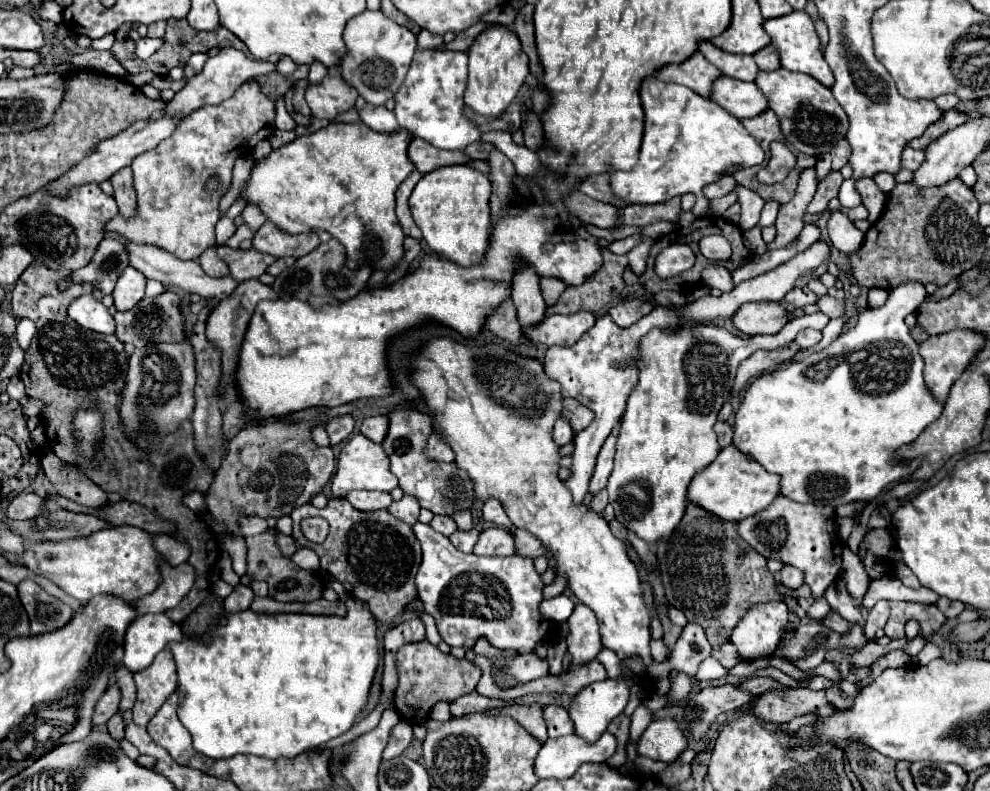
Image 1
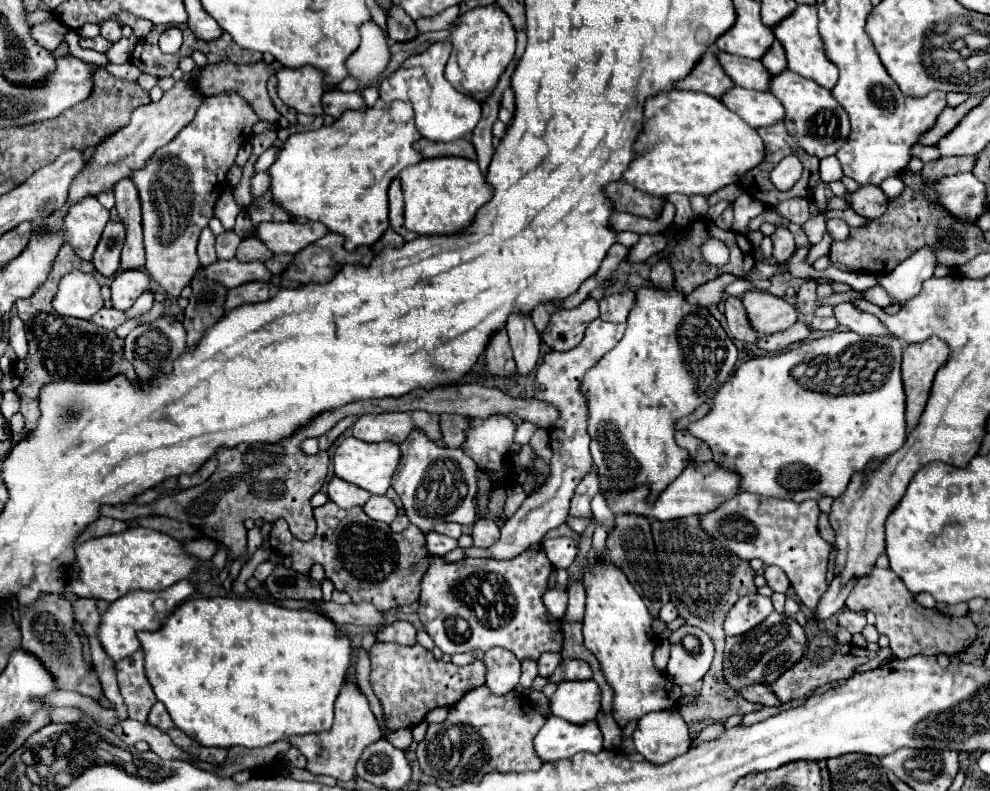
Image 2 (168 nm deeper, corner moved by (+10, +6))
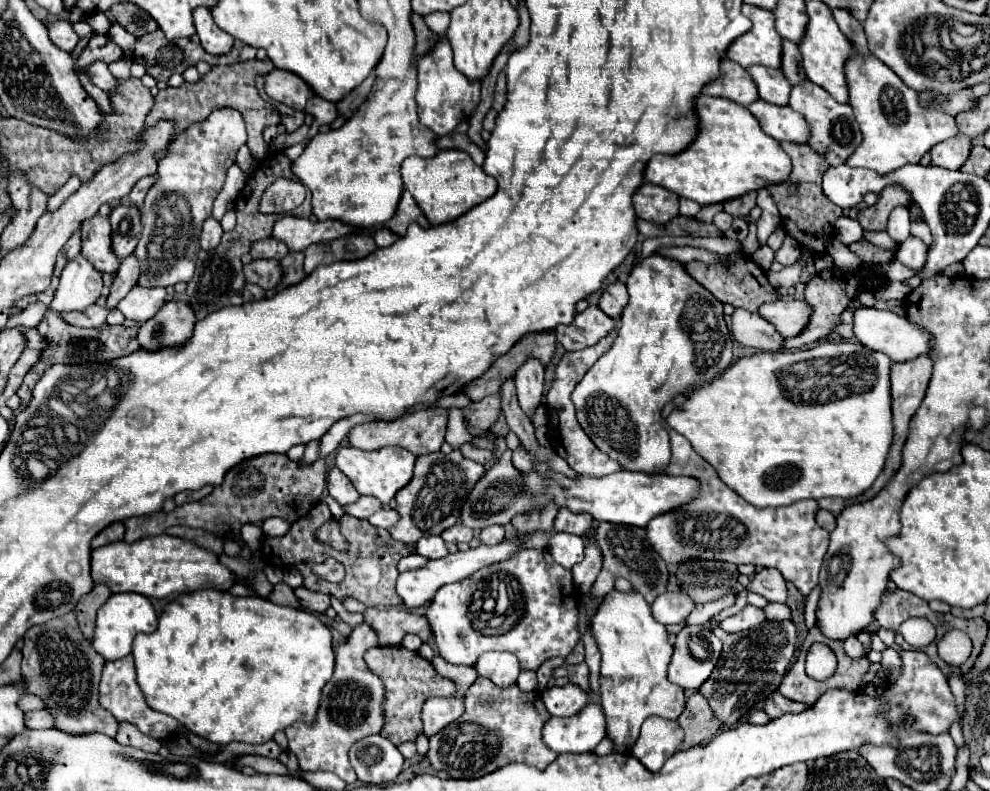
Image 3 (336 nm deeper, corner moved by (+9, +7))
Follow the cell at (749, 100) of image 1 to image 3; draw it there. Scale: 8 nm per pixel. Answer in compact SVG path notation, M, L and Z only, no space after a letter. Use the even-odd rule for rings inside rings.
M753 101L753 105L747 105L747 109L759 119L761 129L777 139L777 141L793 141L793 143L807 143L809 127L805 119L795 113L787 105L769 105L767 101Z

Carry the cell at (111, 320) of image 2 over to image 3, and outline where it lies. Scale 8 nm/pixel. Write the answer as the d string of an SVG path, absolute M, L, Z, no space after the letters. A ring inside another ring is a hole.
M91 305L85 311L63 313L63 319L69 325L77 325L77 327L101 327L101 325L105 325L107 309L105 307L99 307L99 305Z

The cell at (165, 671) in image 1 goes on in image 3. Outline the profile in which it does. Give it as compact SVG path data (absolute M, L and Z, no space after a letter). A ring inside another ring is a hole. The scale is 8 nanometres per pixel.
M127 655L123 659L117 661L107 661L103 667L103 677L101 677L101 697L99 703L103 709L107 709L109 713L115 715L117 721L129 721L133 725L137 725L145 735L149 737L171 737L177 729L181 729L181 723L175 721L169 715L163 715L155 709L151 709L145 703L145 695L141 693L137 679L135 679L135 663L133 663L133 655Z

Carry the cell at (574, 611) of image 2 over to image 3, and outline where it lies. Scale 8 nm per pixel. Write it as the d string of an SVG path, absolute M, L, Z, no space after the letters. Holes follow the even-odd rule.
M587 545L585 559L571 569L573 583L577 585L581 595L585 595L593 587L599 571L601 571L601 561L603 561L603 557L601 557L601 551L597 549L597 545Z

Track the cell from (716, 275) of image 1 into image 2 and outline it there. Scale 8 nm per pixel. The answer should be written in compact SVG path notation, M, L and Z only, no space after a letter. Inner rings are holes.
M728 298L726 300L726 320L728 320L728 328L730 328L730 332L736 340L756 344L756 340L760 338L758 332L750 326L746 310L744 310L744 306L738 298Z

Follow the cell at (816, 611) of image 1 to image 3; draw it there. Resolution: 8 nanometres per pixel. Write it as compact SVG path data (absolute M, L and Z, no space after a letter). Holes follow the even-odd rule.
M771 603L765 607L767 619L791 619L791 607L787 603Z

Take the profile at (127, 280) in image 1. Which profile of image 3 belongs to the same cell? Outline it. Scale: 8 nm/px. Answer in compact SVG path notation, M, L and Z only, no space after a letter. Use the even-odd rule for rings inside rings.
M135 285L127 297L117 305L117 309L127 317L135 321L147 321L151 319L161 305L165 303L165 287L143 287Z

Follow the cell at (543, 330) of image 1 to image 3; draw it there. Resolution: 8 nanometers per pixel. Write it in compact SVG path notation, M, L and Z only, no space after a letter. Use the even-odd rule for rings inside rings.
M591 305L583 313L577 313L573 323L559 325L555 329L555 335L565 351L581 351L605 337L613 325L615 321L611 317L607 317L599 307Z

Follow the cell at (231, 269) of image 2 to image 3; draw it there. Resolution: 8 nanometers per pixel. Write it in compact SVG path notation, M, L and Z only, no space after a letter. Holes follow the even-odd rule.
M255 259L243 267L243 273L247 283L255 283L263 289L277 287L281 279L281 267L277 259Z

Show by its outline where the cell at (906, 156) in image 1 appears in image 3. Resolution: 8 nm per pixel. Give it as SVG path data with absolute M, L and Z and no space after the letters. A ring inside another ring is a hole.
M965 135L951 137L943 143L933 145L933 149L929 151L931 153L931 163L937 165L937 167L959 169L967 159L969 149L971 149L971 139L969 137L965 137Z

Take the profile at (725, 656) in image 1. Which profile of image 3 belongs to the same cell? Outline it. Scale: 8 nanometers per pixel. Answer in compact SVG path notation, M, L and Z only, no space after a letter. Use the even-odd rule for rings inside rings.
M763 621L755 629L727 633L721 627L715 627L713 633L721 639L723 651L709 677L711 683L701 685L701 693L707 697L713 713L725 725L735 725L743 715L755 709L757 703L765 701L781 683L783 673L787 671L797 643L797 627L793 621Z

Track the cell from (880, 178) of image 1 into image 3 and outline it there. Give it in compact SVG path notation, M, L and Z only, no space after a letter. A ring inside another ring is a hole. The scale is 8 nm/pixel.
M897 205L897 209L893 209L891 217L889 217L889 225L887 225L887 233L891 235L891 239L895 243L903 243L911 233L911 221L909 221L909 211L905 205Z

